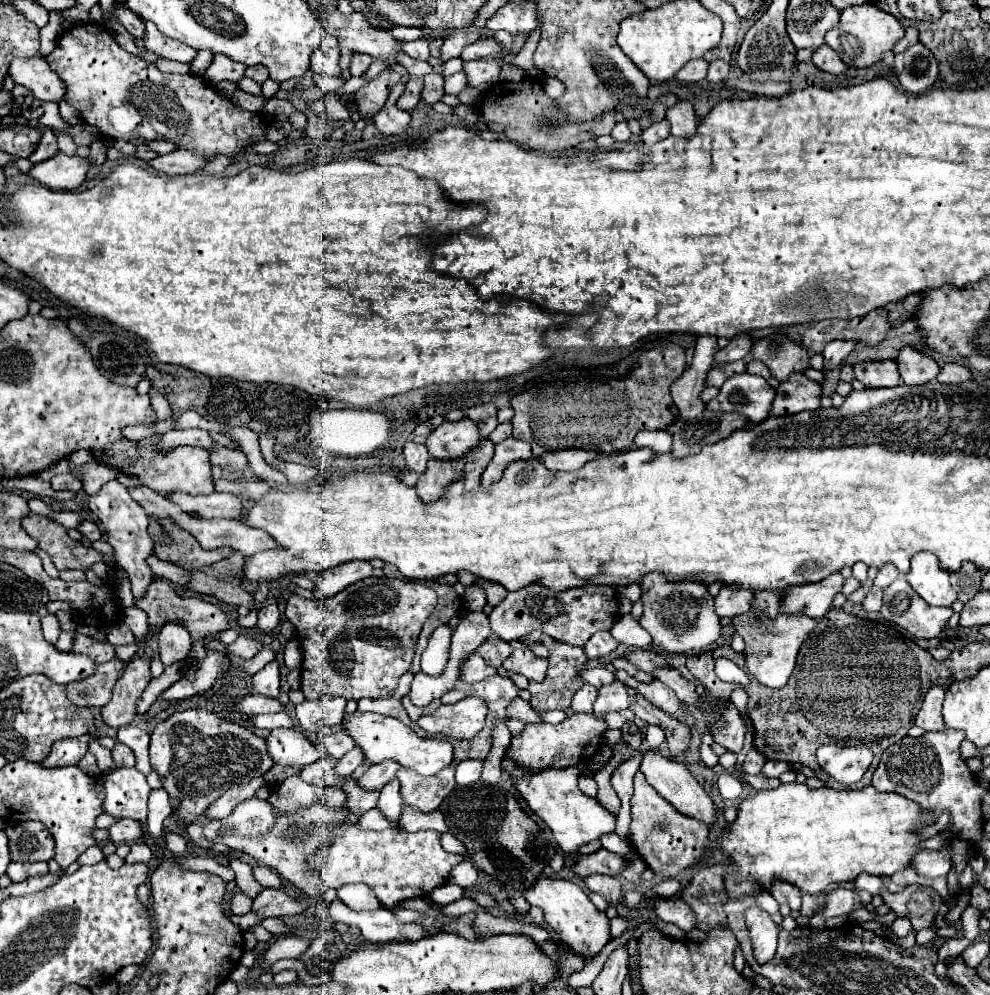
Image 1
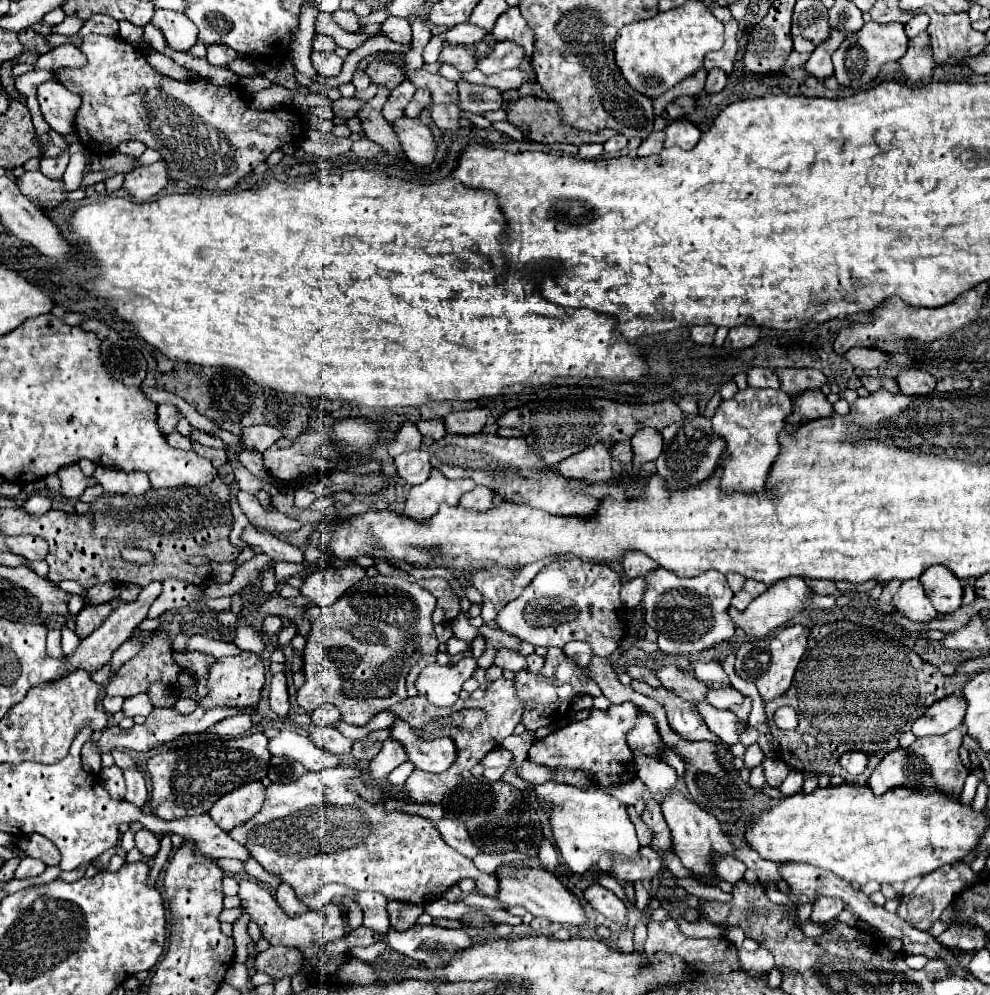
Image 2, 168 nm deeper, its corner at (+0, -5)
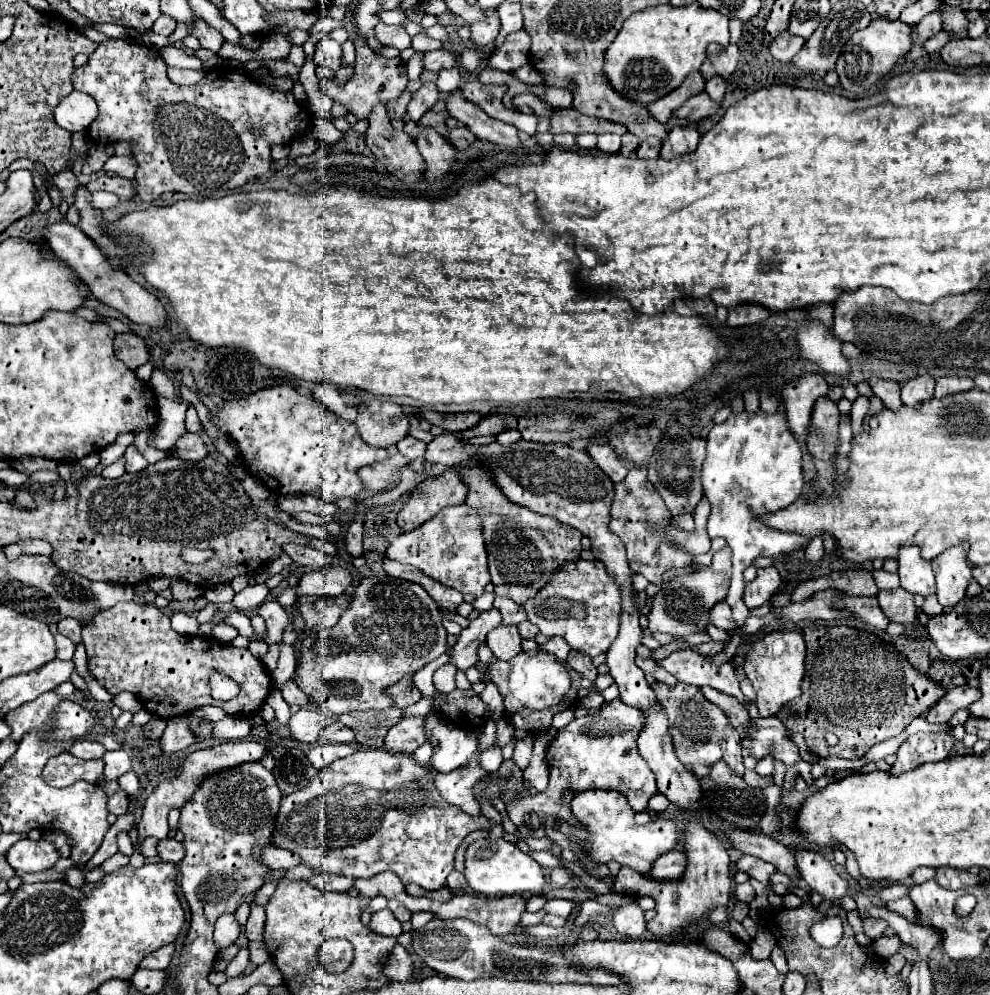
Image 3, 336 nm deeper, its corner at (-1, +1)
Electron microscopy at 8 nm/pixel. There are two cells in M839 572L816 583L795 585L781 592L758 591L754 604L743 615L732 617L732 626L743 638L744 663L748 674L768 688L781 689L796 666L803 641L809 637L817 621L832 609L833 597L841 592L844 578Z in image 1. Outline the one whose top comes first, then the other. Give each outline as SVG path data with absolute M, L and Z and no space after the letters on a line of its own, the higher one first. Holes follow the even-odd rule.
M839 572L816 583L795 585L780 592L780 608L785 615L803 613L818 621L832 609L833 597L841 592L844 578Z
M758 591L751 608L743 615L732 617L735 633L739 634L745 643L745 671L763 686L775 689L781 689L787 684L794 672L803 641L817 626L816 620L803 613L783 614L779 611L780 601L780 592Z

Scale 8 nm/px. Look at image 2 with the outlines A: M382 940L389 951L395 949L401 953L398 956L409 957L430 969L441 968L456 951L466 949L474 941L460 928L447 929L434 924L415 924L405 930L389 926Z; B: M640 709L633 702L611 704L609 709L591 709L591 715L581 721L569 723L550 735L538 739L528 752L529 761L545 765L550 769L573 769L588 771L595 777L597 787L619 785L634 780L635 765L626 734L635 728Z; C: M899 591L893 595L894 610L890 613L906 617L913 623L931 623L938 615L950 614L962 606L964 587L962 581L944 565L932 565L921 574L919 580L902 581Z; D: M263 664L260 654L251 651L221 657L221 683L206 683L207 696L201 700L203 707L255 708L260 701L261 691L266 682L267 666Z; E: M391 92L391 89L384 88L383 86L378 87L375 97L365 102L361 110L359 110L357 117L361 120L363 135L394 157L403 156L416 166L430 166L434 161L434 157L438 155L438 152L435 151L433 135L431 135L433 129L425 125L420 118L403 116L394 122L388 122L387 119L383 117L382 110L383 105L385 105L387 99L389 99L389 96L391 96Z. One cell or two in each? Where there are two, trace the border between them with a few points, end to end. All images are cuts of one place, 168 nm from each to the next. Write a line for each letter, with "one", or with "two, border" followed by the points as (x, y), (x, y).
A: one
B: one
C: two, border (917, 581), (920, 583), (926, 598), (940, 613)
D: one
E: two, border (390, 122), (397, 139), (403, 155)

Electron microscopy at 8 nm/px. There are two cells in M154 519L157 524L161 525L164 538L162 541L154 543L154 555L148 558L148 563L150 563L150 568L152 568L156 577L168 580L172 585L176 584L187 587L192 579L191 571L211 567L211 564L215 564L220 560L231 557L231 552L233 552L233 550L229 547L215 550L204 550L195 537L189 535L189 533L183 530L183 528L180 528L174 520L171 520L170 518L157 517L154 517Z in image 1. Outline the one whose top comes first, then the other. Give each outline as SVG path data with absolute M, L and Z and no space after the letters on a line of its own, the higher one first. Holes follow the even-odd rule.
M157 517L154 519L161 525L164 533L162 541L154 543L154 555L159 560L172 562L181 568L195 571L211 567L211 564L231 557L233 550L229 547L204 550L195 537L180 528L174 520Z
M152 555L148 558L148 563L150 563L150 568L152 568L156 577L168 580L172 585L187 587L191 582L191 571L176 566L172 562L159 560L155 555Z

